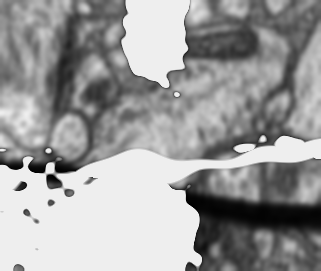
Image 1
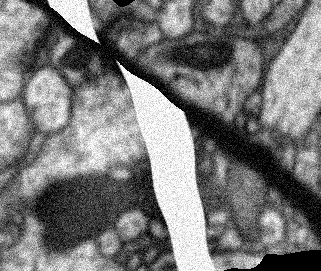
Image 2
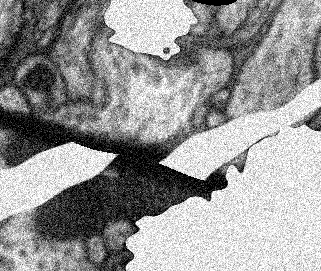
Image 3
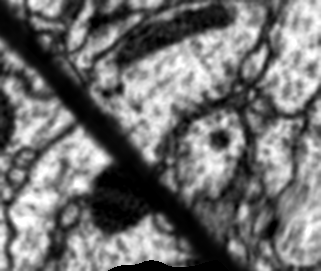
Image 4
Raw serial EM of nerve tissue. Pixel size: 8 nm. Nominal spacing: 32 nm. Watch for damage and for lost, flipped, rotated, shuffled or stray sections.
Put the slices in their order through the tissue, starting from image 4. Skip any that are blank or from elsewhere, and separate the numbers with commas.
4, 1, 2, 3

